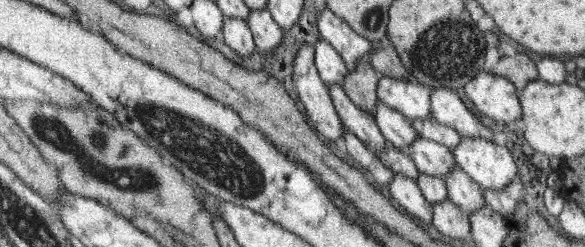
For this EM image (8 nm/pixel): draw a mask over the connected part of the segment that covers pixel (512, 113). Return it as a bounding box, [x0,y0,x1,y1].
[465,72,522,126]

